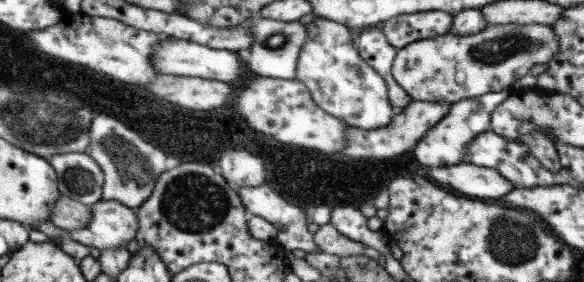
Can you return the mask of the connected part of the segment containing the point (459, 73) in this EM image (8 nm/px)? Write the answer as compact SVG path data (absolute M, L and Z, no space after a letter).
M498 24L467 36L457 37L447 32L411 42L396 50L390 72L394 82L412 101L451 104L511 87L532 66L547 64L557 50L559 43L550 25Z

